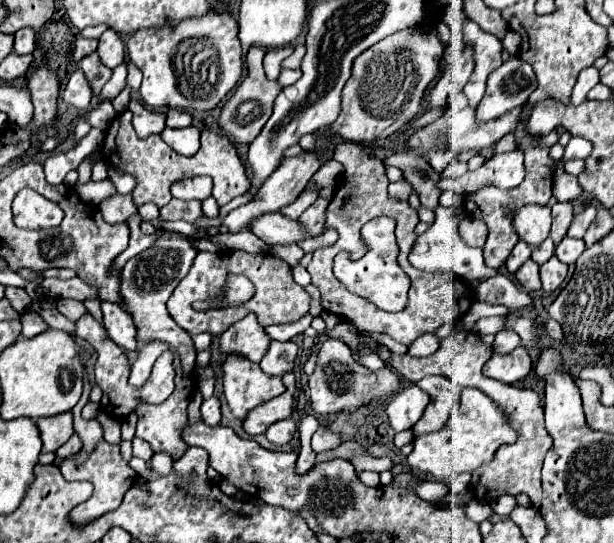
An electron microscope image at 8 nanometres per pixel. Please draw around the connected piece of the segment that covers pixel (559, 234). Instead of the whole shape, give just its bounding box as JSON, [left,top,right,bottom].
[551,203,573,245]

